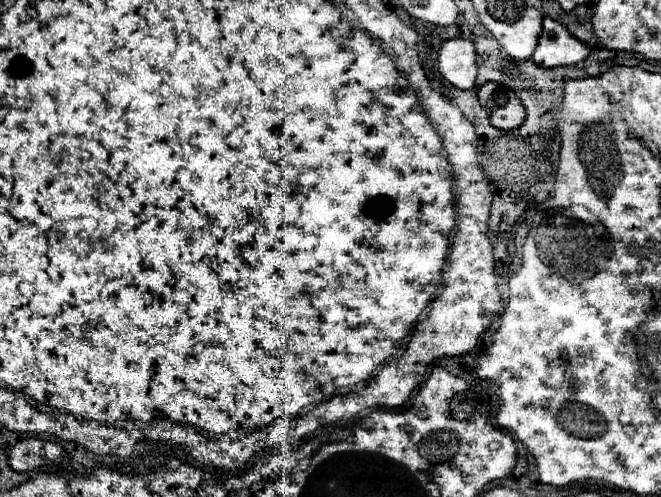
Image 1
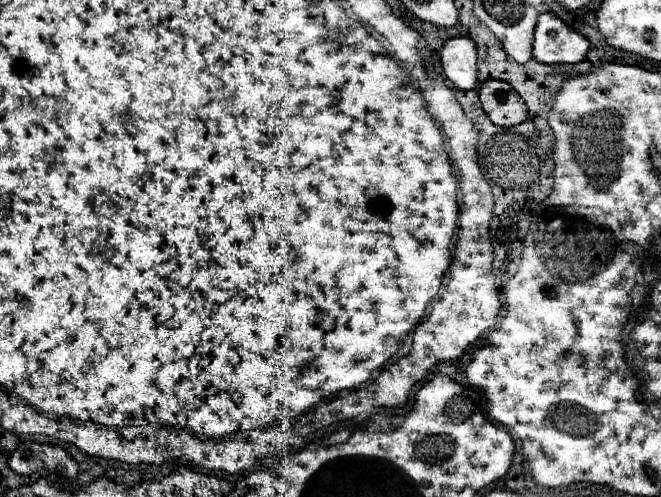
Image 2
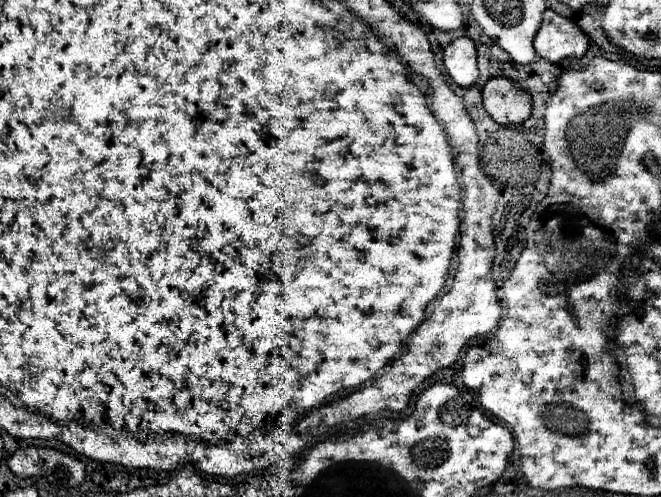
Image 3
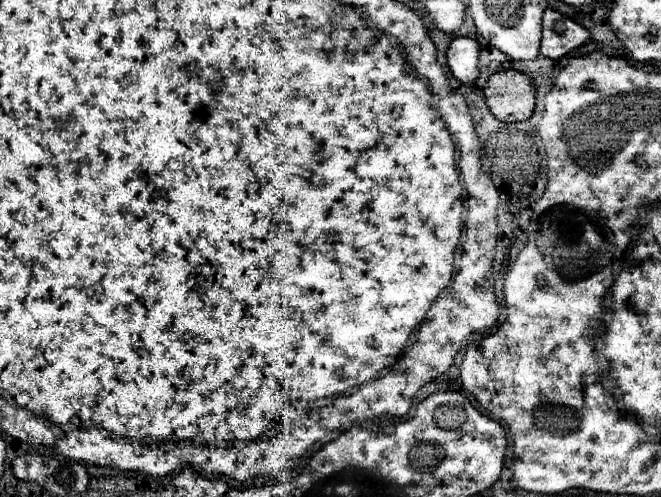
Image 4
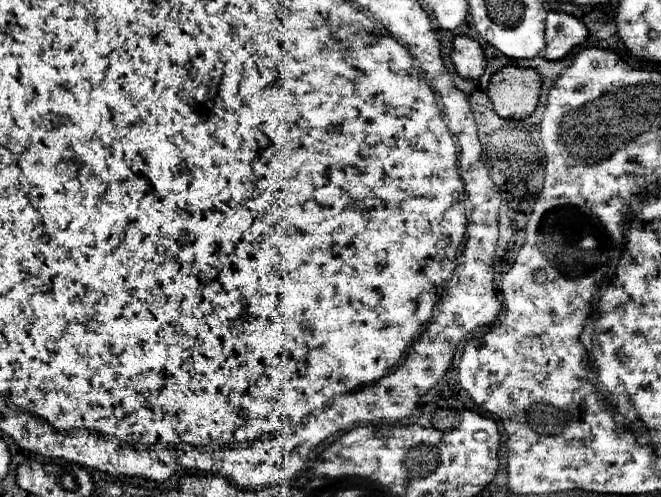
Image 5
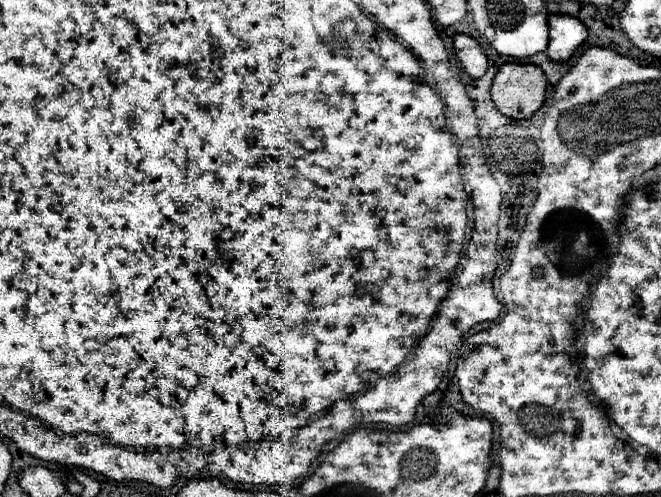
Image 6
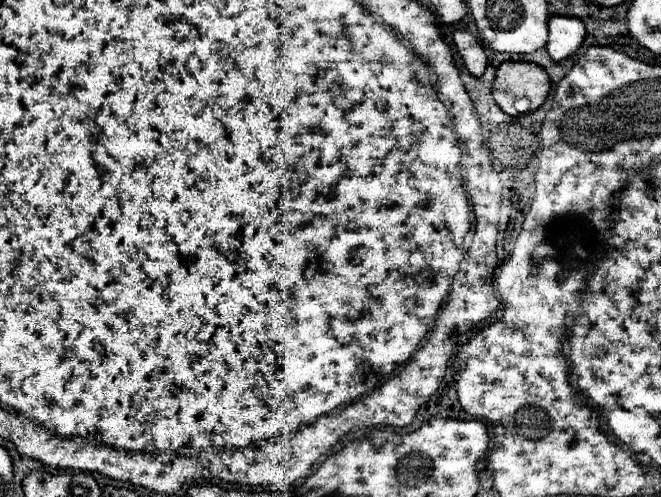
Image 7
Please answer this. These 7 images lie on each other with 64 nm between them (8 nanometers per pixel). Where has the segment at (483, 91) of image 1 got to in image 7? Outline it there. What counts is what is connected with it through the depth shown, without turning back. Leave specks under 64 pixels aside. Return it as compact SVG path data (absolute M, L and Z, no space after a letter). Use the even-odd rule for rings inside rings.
M504 62L496 70L492 96L502 112L518 116L514 102L518 98L530 100L530 112L538 110L550 90L550 78L538 64L532 62Z

